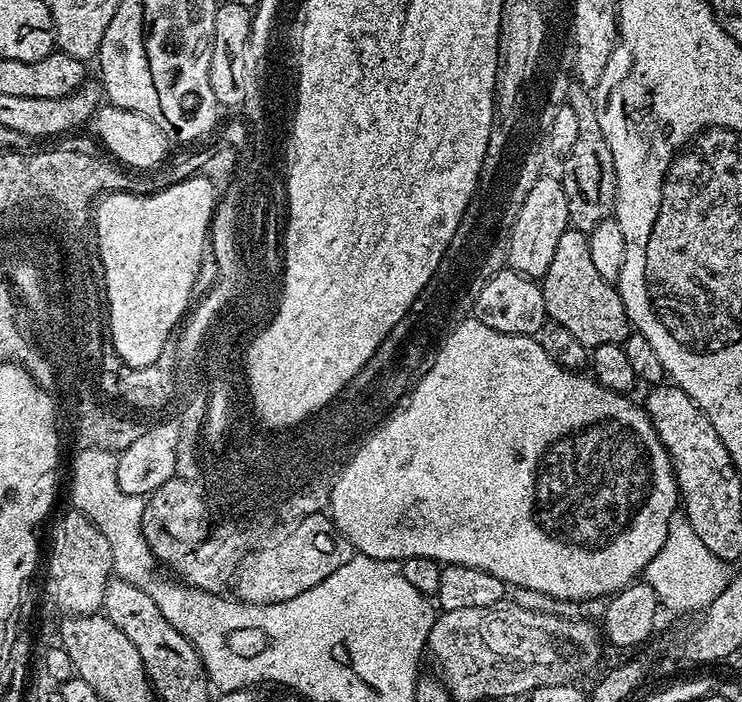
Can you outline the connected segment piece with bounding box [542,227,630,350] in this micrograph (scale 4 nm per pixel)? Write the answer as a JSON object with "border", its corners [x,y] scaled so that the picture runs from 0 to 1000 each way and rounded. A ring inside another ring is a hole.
{"border":[[[767,323],[757,333],[757,340],[747,356],[741,385],[736,385],[733,392],[730,409],[739,454],[752,459],[752,464],[763,464],[763,470],[768,470],[768,476],[774,476],[779,487],[796,499],[818,490],[840,490],[849,463],[834,415],[811,396],[799,377],[792,335],[794,332],[780,330],[774,323]]]}

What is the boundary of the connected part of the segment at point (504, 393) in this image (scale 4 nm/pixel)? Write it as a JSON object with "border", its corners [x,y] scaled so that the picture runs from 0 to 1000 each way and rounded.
{"border":[[[639,453],[621,454],[597,480],[596,489],[588,496],[588,500],[593,503],[593,519],[589,524],[582,524],[582,536],[571,540],[569,557],[561,558],[561,570],[554,570],[553,580],[543,587],[539,595],[534,595],[520,614],[509,617],[507,627],[493,630],[481,640],[449,682],[446,707],[442,711],[441,722],[445,725],[445,739],[451,746],[453,756],[461,759],[474,774],[476,782],[487,792],[497,792],[511,798],[532,798],[535,801],[547,795],[567,792],[569,795],[585,795],[593,799],[594,805],[621,803],[623,806],[639,806],[644,812],[655,812],[655,818],[666,818],[666,823],[679,828],[681,833],[690,836],[691,832],[695,838],[713,838],[714,842],[729,843],[730,848],[740,849],[744,855],[798,855],[802,849],[819,852],[856,828],[867,816],[872,802],[887,789],[887,783],[892,782],[892,775],[898,772],[903,735],[914,724],[911,674],[907,671],[904,652],[900,650],[894,630],[889,628],[889,621],[884,617],[879,598],[869,587],[869,583],[861,574],[857,577],[852,567],[848,567],[840,558],[817,556],[806,543],[799,541],[796,534],[782,527],[767,527],[757,523],[751,513],[741,510],[741,504],[736,504],[736,499],[730,499],[730,493],[725,493],[725,487],[718,480],[677,476],[671,470],[660,470],[660,464],[650,464],[650,459],[644,459]]]}

